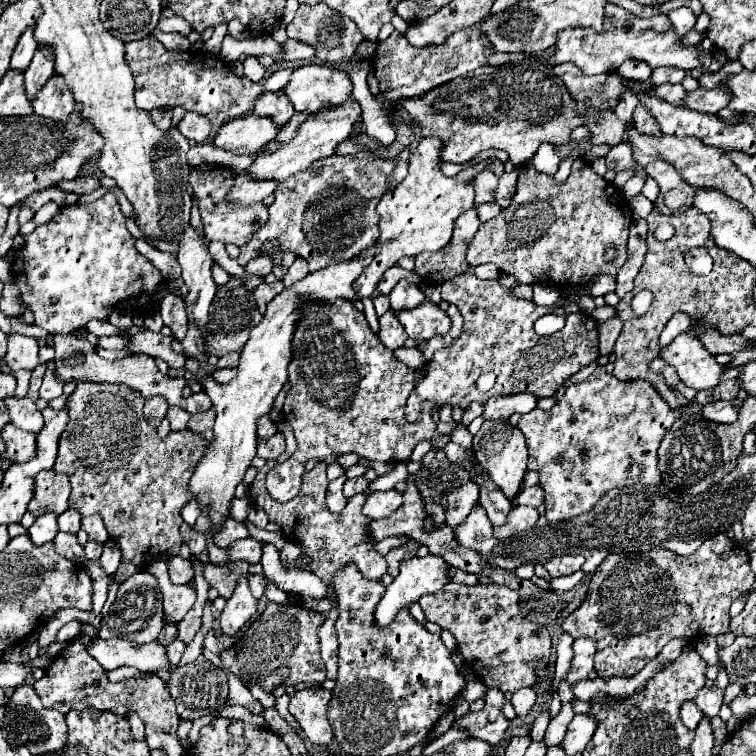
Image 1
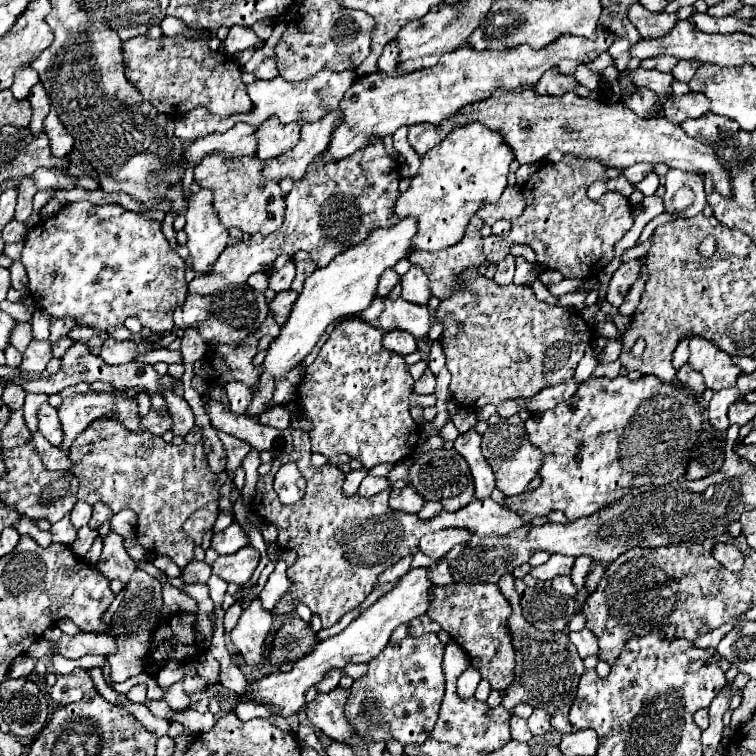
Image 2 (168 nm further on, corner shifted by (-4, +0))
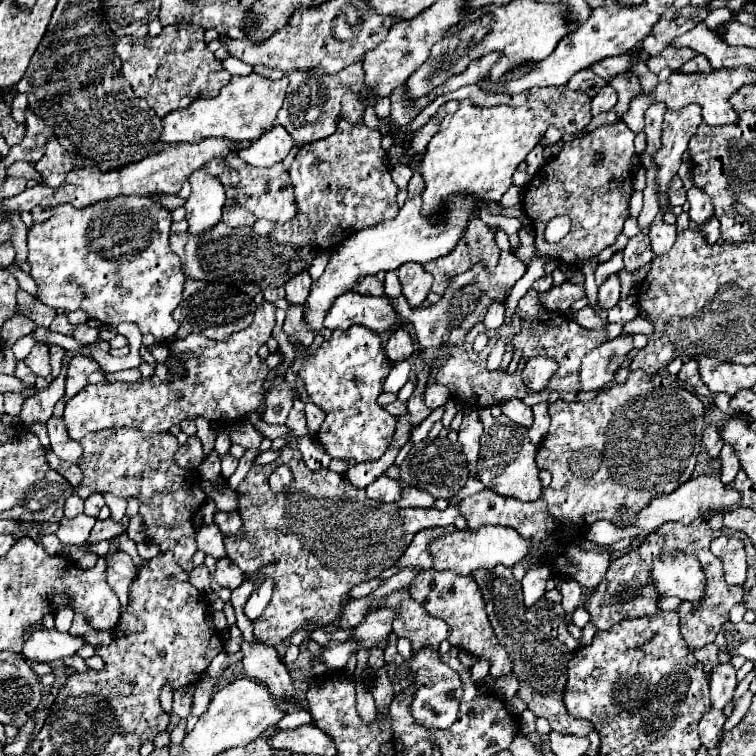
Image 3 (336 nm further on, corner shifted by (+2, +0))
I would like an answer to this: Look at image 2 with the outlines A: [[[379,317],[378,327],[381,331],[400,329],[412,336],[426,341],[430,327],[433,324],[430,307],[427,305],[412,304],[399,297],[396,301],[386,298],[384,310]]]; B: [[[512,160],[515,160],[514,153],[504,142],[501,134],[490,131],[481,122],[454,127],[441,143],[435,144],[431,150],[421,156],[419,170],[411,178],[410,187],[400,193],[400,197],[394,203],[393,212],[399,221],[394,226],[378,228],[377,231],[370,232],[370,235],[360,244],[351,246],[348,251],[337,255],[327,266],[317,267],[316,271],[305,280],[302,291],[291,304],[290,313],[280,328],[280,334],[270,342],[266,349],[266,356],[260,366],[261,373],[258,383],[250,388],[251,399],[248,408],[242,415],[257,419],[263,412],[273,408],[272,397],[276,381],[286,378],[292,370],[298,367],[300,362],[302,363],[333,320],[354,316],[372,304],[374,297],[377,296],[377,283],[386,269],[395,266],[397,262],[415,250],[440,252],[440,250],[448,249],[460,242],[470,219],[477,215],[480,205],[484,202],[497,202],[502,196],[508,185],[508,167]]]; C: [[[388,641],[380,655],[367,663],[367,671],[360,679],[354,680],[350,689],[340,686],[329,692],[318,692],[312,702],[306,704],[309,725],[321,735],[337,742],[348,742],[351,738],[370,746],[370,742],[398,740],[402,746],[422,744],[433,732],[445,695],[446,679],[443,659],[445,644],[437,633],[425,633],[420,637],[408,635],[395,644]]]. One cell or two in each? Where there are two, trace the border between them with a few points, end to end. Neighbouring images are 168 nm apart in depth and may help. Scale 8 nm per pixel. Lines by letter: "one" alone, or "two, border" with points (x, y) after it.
A: one
B: two, border (399, 220), (411, 216), (416, 222), (415, 233), (410, 238), (410, 251)
C: two, border (349, 689), (342, 711), (343, 716), (351, 725), (354, 737)

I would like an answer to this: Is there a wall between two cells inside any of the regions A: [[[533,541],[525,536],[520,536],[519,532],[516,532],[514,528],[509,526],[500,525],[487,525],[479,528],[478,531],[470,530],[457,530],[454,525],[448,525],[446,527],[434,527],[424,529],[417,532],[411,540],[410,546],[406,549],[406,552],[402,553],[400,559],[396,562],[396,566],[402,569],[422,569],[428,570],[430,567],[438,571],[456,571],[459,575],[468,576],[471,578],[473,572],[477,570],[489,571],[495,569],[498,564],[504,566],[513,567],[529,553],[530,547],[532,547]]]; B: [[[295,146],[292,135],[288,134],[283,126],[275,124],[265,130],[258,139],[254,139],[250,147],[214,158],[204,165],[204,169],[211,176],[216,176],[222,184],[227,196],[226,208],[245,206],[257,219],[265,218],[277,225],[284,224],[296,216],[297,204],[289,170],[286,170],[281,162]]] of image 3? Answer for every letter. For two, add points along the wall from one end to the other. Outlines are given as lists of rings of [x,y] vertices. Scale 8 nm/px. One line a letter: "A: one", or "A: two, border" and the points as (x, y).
A: two, border (456, 530), (437, 535), (429, 542), (428, 552), (431, 558), (431, 566)
B: two, border (237, 152), (246, 162), (254, 166), (269, 167), (275, 163), (280, 163)

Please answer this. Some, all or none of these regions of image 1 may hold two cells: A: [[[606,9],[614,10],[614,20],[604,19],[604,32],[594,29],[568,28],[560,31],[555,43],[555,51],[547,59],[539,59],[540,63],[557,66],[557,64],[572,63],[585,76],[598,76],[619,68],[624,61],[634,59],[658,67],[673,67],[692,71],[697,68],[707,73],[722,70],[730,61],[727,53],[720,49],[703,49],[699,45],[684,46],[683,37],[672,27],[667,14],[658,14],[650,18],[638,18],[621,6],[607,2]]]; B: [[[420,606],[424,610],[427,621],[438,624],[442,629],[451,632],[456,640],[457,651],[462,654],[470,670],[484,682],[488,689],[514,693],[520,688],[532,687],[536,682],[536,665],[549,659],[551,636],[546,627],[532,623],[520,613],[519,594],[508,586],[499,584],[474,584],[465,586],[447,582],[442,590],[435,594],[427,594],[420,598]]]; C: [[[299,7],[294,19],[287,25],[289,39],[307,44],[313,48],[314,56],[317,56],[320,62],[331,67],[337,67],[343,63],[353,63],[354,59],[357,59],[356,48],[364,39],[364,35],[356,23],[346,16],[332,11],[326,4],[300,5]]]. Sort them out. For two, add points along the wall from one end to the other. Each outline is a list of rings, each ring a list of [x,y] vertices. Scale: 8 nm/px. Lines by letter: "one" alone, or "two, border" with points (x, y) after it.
A: one
B: one
C: one

